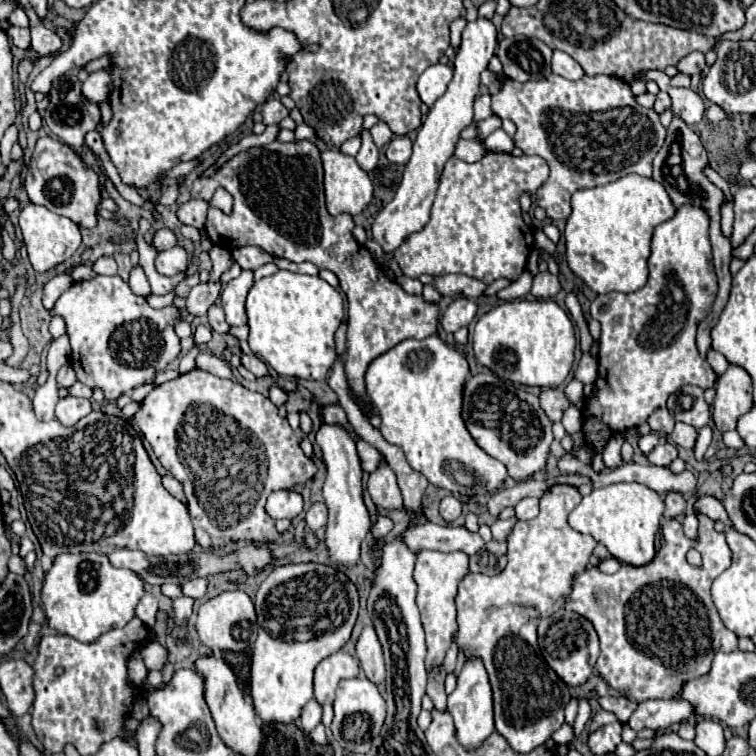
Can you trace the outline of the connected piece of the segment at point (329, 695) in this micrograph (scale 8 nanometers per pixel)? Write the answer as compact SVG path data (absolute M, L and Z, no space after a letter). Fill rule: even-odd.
M338 651L324 661L318 663L314 671L314 699L318 703L334 703L334 691L342 679L350 679L358 675L358 661L344 653Z

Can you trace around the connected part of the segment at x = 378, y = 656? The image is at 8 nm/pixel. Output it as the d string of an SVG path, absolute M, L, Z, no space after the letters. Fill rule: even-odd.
M372 625L364 627L360 639L358 639L358 645L356 645L356 653L358 653L358 659L360 659L360 667L364 669L366 677L380 685L386 677L386 669L384 669L384 655L382 655L382 645L376 637L376 631Z

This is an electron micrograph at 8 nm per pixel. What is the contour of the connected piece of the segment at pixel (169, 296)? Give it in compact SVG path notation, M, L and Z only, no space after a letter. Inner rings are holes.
M172 290L161 297L151 294L147 297L147 301L152 308L161 309L165 306L171 305L173 303L174 298L175 290Z

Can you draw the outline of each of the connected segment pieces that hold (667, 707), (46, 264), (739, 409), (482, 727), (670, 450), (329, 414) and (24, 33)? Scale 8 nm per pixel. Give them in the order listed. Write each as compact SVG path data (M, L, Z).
M676 697L676 699L662 699L662 701L644 701L632 713L628 725L634 731L644 727L648 729L666 729L674 723L680 723L694 715L694 705Z
M28 203L22 213L20 213L20 229L22 229L22 237L24 237L24 245L28 249L28 257L30 263L36 271L48 271L52 267L56 267L58 263L66 261L68 257L72 257L72 253L78 249L80 245L80 231L78 225L66 217L60 217L56 213L52 213L50 209L42 207L42 205L34 205Z
M728 365L726 373L716 383L716 397L712 405L712 419L720 431L736 429L740 415L748 413L752 403L752 379L746 369Z
M466 661L458 675L458 685L452 695L448 695L448 713L454 719L456 739L468 751L476 751L494 733L494 713L492 713L492 689L488 683L486 669L482 661Z
M666 443L666 445L658 445L654 451L650 451L648 455L646 455L646 459L652 463L652 465L670 465L670 461L672 459L676 459L678 457L678 449L676 449L676 445L672 445L672 443Z
M338 403L324 405L324 407L320 409L320 419L322 419L324 423L328 423L328 425L344 425L344 429L348 429L350 436L355 441L359 440L359 436L356 434L356 431L352 429L352 425L350 425L350 421L348 421L344 409L342 409Z
M10 26L6 31L11 38L12 43L23 50L31 48L30 40L30 29L19 28L16 26Z

